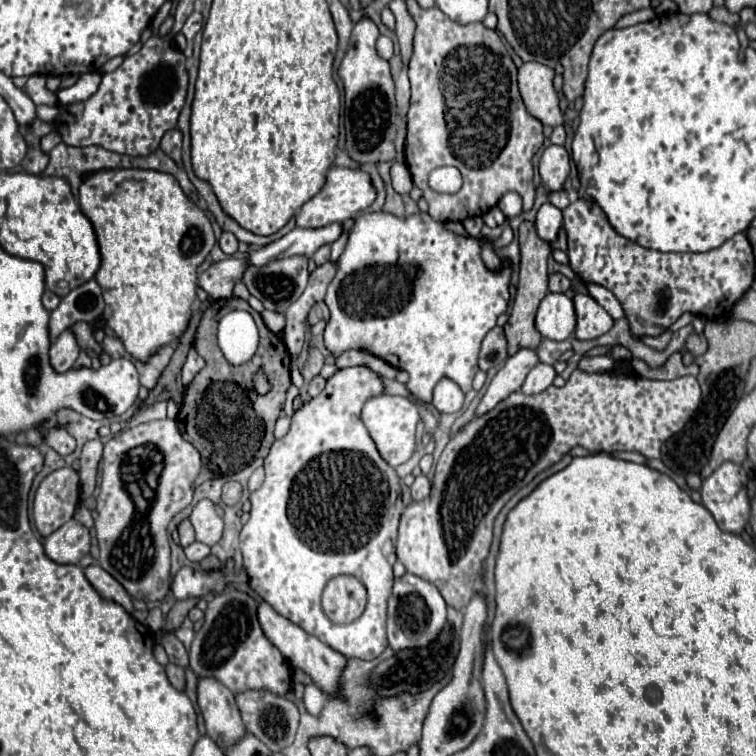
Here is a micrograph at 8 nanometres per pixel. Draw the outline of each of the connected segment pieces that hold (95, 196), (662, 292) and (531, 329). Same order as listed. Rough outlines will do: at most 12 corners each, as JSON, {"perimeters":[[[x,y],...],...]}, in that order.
{"perimeters":[[[171,174],[83,176],[101,318],[147,360],[177,342],[215,244]],[[563,210],[571,270],[615,294],[637,338],[683,312],[727,320],[755,280],[743,232],[705,254]],[[519,226],[519,286],[503,326],[509,354],[537,348],[551,244]]]}

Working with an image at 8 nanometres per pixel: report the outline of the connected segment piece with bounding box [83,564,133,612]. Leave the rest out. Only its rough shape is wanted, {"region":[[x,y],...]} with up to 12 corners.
{"region":[[99,564],[87,566],[87,580],[103,598],[133,610],[131,598]]}

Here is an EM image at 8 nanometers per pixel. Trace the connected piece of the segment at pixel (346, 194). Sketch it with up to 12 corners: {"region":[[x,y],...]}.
{"region":[[331,166],[301,206],[299,228],[323,228],[369,208],[369,174]]}

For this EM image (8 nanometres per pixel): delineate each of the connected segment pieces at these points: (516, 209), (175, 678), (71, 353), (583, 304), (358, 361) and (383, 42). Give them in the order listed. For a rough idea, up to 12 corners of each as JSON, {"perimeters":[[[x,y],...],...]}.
{"perimeters":[[[517,192],[501,196],[497,206],[507,218],[521,214]],[[167,664],[167,678],[179,692],[185,690],[185,670]],[[65,330],[49,348],[55,372],[67,372],[79,356],[71,330]],[[575,294],[575,338],[593,340],[613,318],[589,294]],[[359,350],[343,352],[337,358],[337,368],[367,366],[375,368],[375,360]],[[377,38],[377,54],[385,60],[393,56],[393,42]]]}

